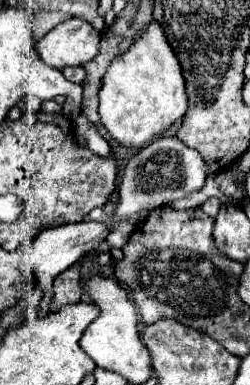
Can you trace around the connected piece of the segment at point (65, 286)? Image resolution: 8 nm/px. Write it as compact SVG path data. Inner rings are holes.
M80 264L70 266L66 272L58 274L54 280L54 296L50 310L56 312L64 304L76 304L82 296L82 284L80 284Z

